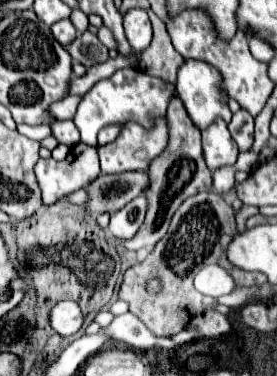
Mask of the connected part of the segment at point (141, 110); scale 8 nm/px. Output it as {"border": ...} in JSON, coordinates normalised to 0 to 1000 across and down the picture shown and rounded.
{"border":[[[433,184],[404,205],[354,215],[289,269],[289,285],[267,306],[267,327],[289,343],[296,380],[325,391],[354,391],[347,359],[368,338],[404,327],[462,327],[484,322],[513,332],[520,343],[556,343],[563,316],[599,311],[599,290],[614,279],[614,263],[628,258],[621,221],[599,221],[592,210],[549,205],[520,194],[513,184]]]}

